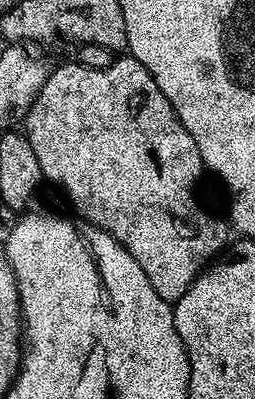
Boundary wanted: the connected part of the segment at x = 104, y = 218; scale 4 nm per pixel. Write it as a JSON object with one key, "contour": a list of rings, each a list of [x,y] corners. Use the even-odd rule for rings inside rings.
{"contour":[[[117,57],[114,58],[111,65],[107,65],[107,69],[91,69],[76,61],[65,63],[62,67],[54,66],[50,70],[43,89],[39,89],[31,109],[25,114],[23,134],[31,141],[31,149],[35,149],[35,158],[39,160],[42,176],[48,182],[50,179],[69,198],[70,205],[78,211],[76,214],[84,222],[95,225],[106,231],[111,237],[115,237],[115,241],[119,241],[119,245],[123,245],[123,249],[127,249],[127,253],[131,253],[131,257],[135,257],[135,261],[139,261],[139,269],[143,269],[143,273],[147,273],[147,281],[151,281],[151,289],[155,289],[155,293],[159,293],[159,297],[170,301],[183,297],[183,293],[187,293],[189,286],[197,280],[197,276],[210,266],[211,261],[216,260],[226,250],[227,244],[230,242],[231,224],[224,214],[216,215],[215,212],[205,208],[205,203],[201,200],[201,191],[197,188],[201,183],[201,174],[206,174],[207,171],[205,162],[201,160],[199,145],[195,145],[191,133],[187,133],[187,129],[183,129],[175,109],[167,101],[167,97],[163,97],[159,85],[155,85],[155,77],[151,77],[151,73],[147,73],[147,69],[143,69],[143,65],[138,59]]]}

